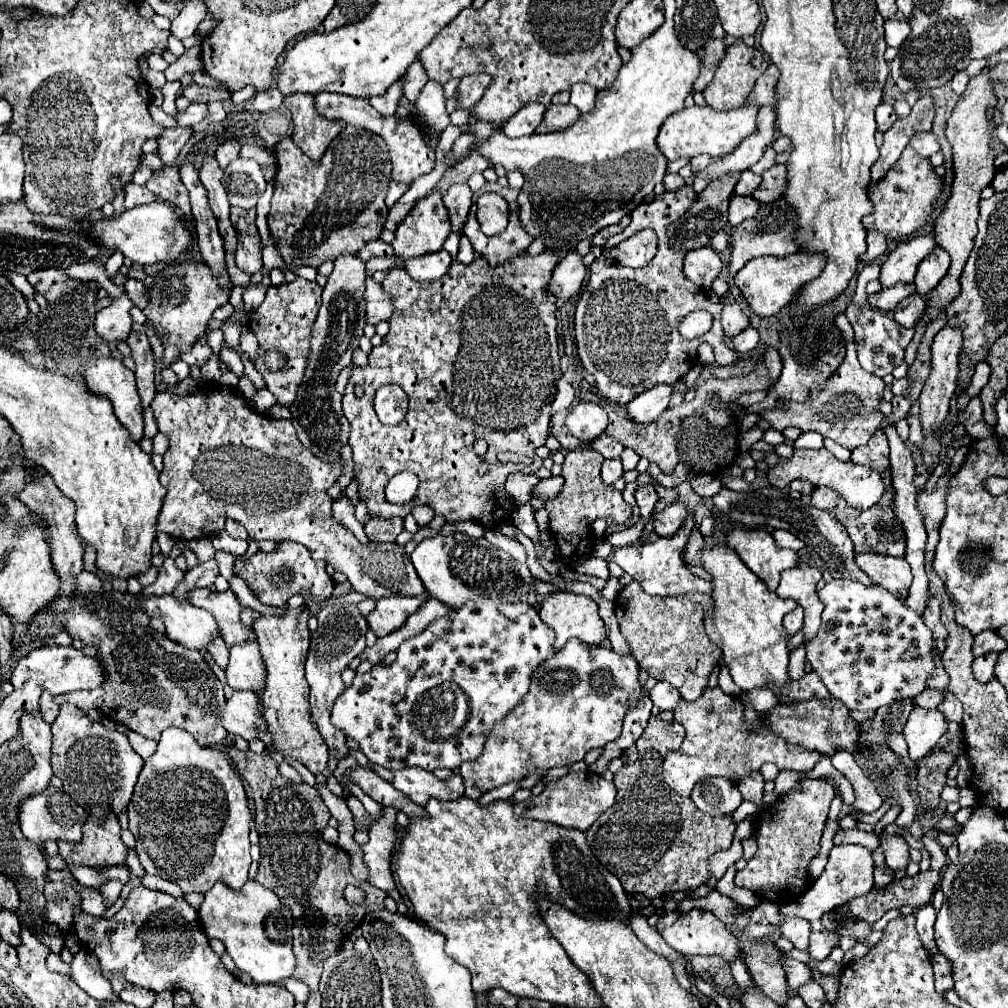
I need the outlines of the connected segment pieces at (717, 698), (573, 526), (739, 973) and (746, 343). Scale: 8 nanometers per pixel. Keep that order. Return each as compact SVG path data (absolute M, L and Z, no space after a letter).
M718 686L706 688L696 702L680 702L674 712L674 720L684 726L686 738L679 751L667 754L662 765L662 776L664 782L680 796L688 796L694 782L708 776L724 776L738 782L748 772L759 771L765 763L776 764L780 770L810 772L820 758L820 754L786 744L786 740L774 736L761 716L756 734L750 734L744 724L744 708L740 700L724 694Z
M590 446L566 452L566 460L562 464L562 476L564 476L564 488L562 492L546 500L546 510L550 514L550 532L558 544L558 552L562 562L572 568L578 562L578 556L591 554L590 549L591 524L596 518L606 518L608 524L626 524L632 516L632 508L624 502L622 492L616 488L602 486L600 480L600 466L604 462L604 456L596 452Z
M740 956L730 964L730 970L732 970L732 976L734 976L734 980L736 980L736 984L740 986L742 992L748 992L748 990L754 988L752 978L750 978L750 974L748 974L748 970L746 970L746 966L744 966Z
M748 326L746 330L742 330L740 334L736 334L736 336L732 338L732 346L734 346L734 350L740 352L740 354L746 354L746 352L754 350L754 348L758 346L758 330L752 328L752 326Z

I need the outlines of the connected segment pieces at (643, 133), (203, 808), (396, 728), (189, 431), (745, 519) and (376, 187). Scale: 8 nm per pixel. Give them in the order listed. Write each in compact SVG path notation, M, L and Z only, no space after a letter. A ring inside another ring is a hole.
M666 20L644 42L632 48L630 62L622 64L616 82L604 88L596 96L596 108L582 114L580 120L566 132L532 134L522 138L508 138L504 132L492 134L484 142L476 142L478 148L494 164L502 164L506 170L520 170L524 186L518 196L520 220L532 238L542 236L546 248L570 252L584 238L592 238L600 228L618 224L624 214L630 214L642 200L654 190L666 176L666 158L656 148L656 136L662 122L684 108L684 100L694 92L694 80L702 72L702 56L688 50L676 30L674 22Z
M168 728L158 740L156 752L144 762L142 774L134 788L130 806L130 832L136 838L136 852L148 874L170 880L188 892L208 892L216 880L240 890L250 870L250 808L242 780L228 758L216 748L202 748L186 730Z
M478 598L466 602L462 608L450 610L450 614L436 618L426 630L414 638L406 638L396 662L390 666L376 664L366 674L356 674L352 686L348 686L332 706L332 724L352 738L360 752L374 764L390 770L406 766L418 766L428 772L438 768L460 768L462 762L472 762L482 754L484 742L490 736L496 722L502 722L514 706L526 696L534 670L552 658L554 630L550 630L538 616L538 610L528 602L504 602L498 598ZM444 692L460 692L468 700L468 718L460 728L456 718L456 694L454 702L444 702Z
M202 384L194 392L188 392L184 396L170 396L170 390L160 392L152 400L150 408L154 410L158 430L166 434L170 442L164 454L164 470L160 472L160 484L166 486L168 494L158 514L156 532L164 532L176 540L210 538L224 528L226 518L232 518L248 530L250 540L292 540L304 544L316 560L332 564L348 578L352 588L364 596L382 598L394 594L422 594L422 598L426 600L426 590L418 574L414 574L414 566L404 546L396 542L362 544L346 526L334 520L328 488L338 482L346 462L344 458L330 462L312 454L298 440L290 420L276 420L254 412L238 390L220 384Z
M764 486L756 488L754 492L734 492L728 488L722 488L714 498L712 504L720 514L724 514L728 520L738 522L748 528L758 528L768 524L770 528L782 528L798 536L806 548L810 550L810 564L820 568L822 572L830 572L832 578L850 578L850 580L860 580L862 584L870 586L870 578L862 570L856 568L854 564L854 546L850 536L846 534L846 528L828 512L820 510L814 506L806 506L800 500L790 500L788 492L774 488L774 486Z
M346 126L320 160L310 160L292 138L274 148L278 172L274 178L270 232L280 240L278 252L288 266L318 268L342 252L356 254L368 240L376 240L388 208L384 204L392 162L386 142L364 128Z

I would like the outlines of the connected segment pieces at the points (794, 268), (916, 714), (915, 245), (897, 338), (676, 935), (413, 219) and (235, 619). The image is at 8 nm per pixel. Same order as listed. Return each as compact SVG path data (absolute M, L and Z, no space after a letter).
M800 250L800 252L784 256L784 258L762 256L762 258L750 260L736 274L736 284L756 314L772 316L778 310L782 310L786 304L790 304L800 294L800 290L824 270L824 266L826 266L826 254L822 254L822 252L806 254L806 250Z
M914 706L902 732L908 742L910 760L916 762L918 758L926 756L938 744L938 738L946 732L946 728L948 728L948 722L940 710Z
M920 234L910 242L898 244L882 262L880 282L882 286L894 286L894 282L912 282L918 264L936 248L934 234Z
M850 304L846 308L846 316L854 328L854 342L856 342L856 348L858 348L858 360L862 364L862 368L870 374L876 374L880 378L884 378L886 374L890 374L902 360L904 360L904 350L906 346L910 344L912 336L914 336L914 330L906 330L902 326L898 326L898 322L892 318L892 314L886 314L886 312L880 312L872 306L862 306L862 308L856 308L854 304Z
M694 908L688 912L682 912L680 918L662 930L662 938L664 942L674 948L676 952L684 954L684 956L710 956L710 954L718 954L724 960L732 962L740 952L738 952L738 940L730 934L730 930L724 926L724 922L720 922L712 912Z
M430 192L428 196L424 196L422 200L416 202L416 206L406 214L406 218L398 224L396 232L394 232L394 256L408 260L408 258L416 258L422 254L430 254L430 252L438 252L446 240L446 236L452 232L452 224L448 220L448 210L442 204L442 194L438 192Z
M194 588L188 592L188 600L216 618L216 624L220 626L220 634L226 646L256 638L254 630L242 624L240 602L232 590L214 592L210 588Z

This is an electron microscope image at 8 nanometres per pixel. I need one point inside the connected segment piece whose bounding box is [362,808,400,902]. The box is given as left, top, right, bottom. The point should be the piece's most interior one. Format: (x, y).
(377, 852)

